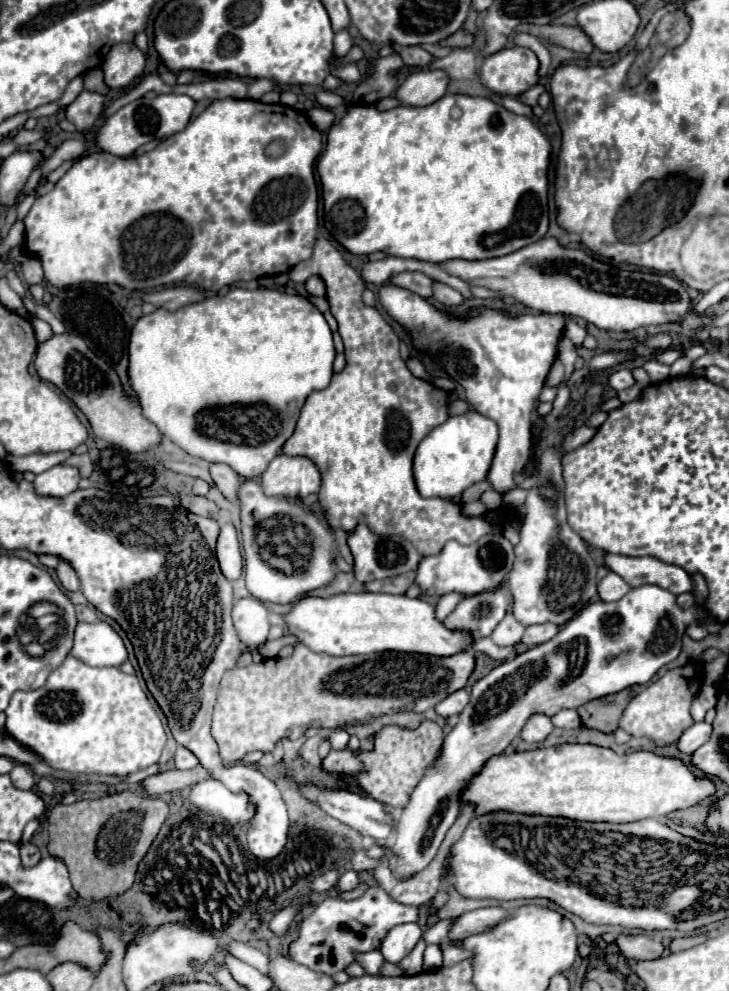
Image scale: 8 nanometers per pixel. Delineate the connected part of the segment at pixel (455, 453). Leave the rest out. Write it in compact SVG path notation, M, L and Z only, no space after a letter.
M474 409L448 417L442 425L432 429L416 449L414 479L422 497L460 497L470 485L484 481L496 451L498 427L492 419Z

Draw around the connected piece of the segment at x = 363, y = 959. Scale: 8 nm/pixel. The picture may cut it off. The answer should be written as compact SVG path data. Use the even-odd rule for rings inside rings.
M366 951L364 955L356 955L356 963L360 963L364 967L364 971L370 975L378 973L382 961L384 961L384 957L380 951Z

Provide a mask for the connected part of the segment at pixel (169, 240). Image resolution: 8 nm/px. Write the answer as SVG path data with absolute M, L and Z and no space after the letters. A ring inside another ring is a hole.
M220 99L214 101L208 109L204 109L194 121L188 123L188 127L172 137L168 137L164 143L160 143L156 149L140 155L140 157L116 157L110 153L94 153L90 157L84 157L78 161L56 185L50 193L38 197L30 209L30 213L24 219L26 225L26 247L32 255L38 255L46 273L48 283L56 287L68 287L78 285L84 281L90 283L118 283L120 287L126 287L130 291L146 291L160 285L186 281L192 285L198 285L206 291L220 291L226 285L232 285L236 281L250 281L264 275L280 275L290 271L296 263L308 259L312 255L312 247L316 243L318 235L318 187L314 179L314 161L322 151L322 135L320 131L310 123L308 115L304 117L294 107L286 107L282 103L266 105L262 101L254 99ZM272 141L284 143L284 153L280 157L266 157L264 149Z

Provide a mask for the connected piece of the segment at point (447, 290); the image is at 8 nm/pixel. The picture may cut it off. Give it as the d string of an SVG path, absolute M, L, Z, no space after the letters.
M434 281L434 285L432 285L432 299L440 301L446 307L460 305L464 301L464 297L458 291L454 291L452 287L448 287L448 285L440 283L440 281Z

